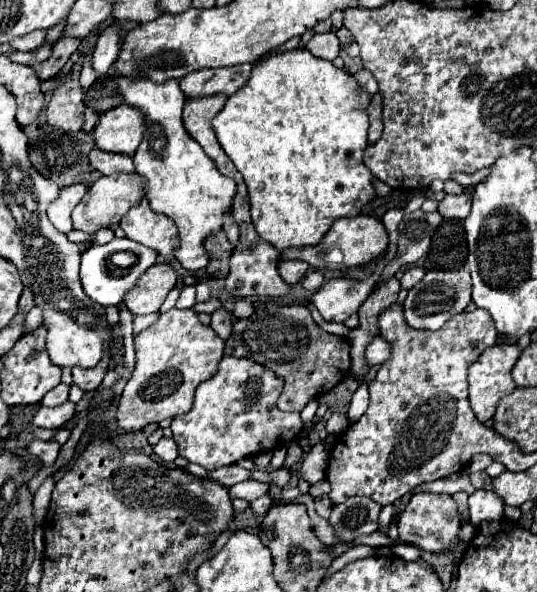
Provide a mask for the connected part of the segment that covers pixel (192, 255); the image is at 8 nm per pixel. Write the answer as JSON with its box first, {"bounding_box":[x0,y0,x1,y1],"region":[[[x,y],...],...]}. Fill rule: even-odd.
{"bounding_box":[115,76,237,272],"region":[[[117,76],[115,80],[123,100],[139,108],[147,118],[145,140],[133,156],[135,170],[147,178],[147,200],[151,202],[153,212],[165,214],[175,222],[181,244],[177,250],[179,264],[189,272],[199,272],[209,264],[205,240],[223,228],[223,216],[233,208],[237,192],[235,180],[225,178],[215,168],[215,162],[185,130],[181,120],[185,96],[177,80],[167,80],[163,84],[153,80],[131,82],[123,76]]]}

